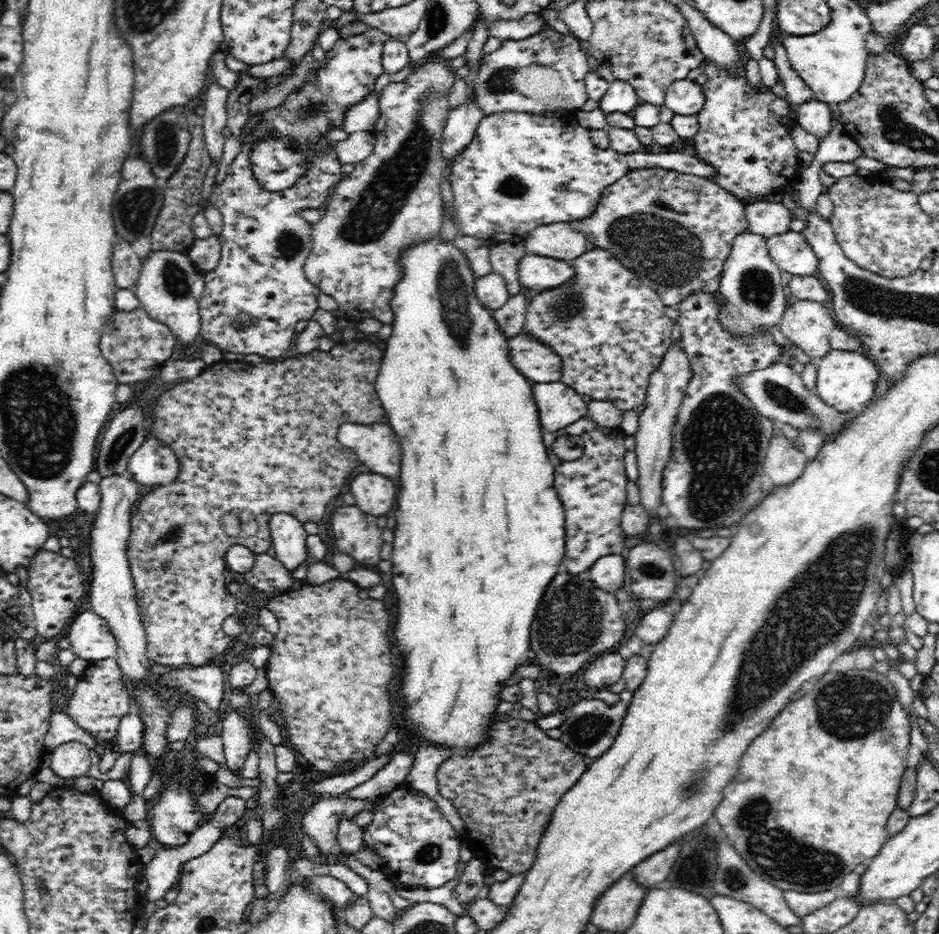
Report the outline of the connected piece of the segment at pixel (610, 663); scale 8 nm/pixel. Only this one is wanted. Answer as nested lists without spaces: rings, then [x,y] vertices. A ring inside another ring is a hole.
[[[627,653],[608,654],[590,662],[590,666],[582,673],[586,686],[590,688],[609,688],[623,675]]]

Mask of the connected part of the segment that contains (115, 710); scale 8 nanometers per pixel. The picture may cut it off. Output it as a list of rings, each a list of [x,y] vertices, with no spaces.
[[[117,659],[98,660],[77,677],[76,687],[68,702],[65,714],[80,728],[92,733],[99,742],[116,738],[120,720],[130,713],[129,695],[122,675]]]

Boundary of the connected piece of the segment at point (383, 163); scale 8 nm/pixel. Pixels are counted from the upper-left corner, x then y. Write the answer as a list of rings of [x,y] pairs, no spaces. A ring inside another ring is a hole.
[[[439,50],[430,52],[428,57],[430,62],[416,68],[406,82],[383,86],[379,98],[380,118],[372,130],[376,138],[372,154],[366,160],[355,163],[354,170],[337,182],[325,214],[311,226],[313,244],[303,268],[306,278],[322,293],[332,296],[338,310],[358,323],[366,318],[376,318],[383,325],[392,324],[393,312],[389,308],[389,299],[398,280],[398,252],[418,239],[433,236],[441,228],[444,206],[439,184],[442,176],[446,176],[441,138],[451,110],[448,93],[460,78],[456,70],[448,67],[449,60],[439,56]],[[360,306],[362,310],[370,310],[370,314],[360,314]]]

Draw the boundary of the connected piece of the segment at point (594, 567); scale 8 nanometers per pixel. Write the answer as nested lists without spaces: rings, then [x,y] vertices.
[[[620,553],[601,556],[589,566],[585,575],[597,588],[614,594],[623,588],[627,575],[626,560]]]

